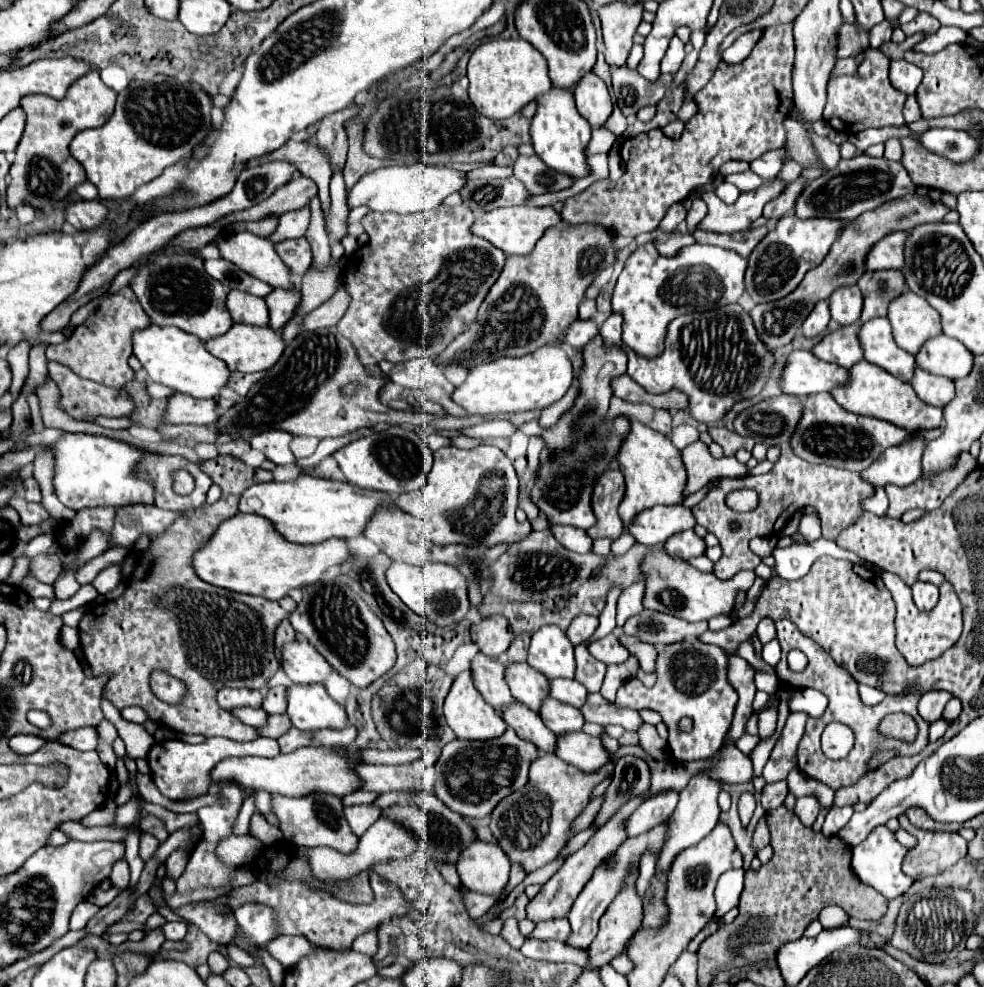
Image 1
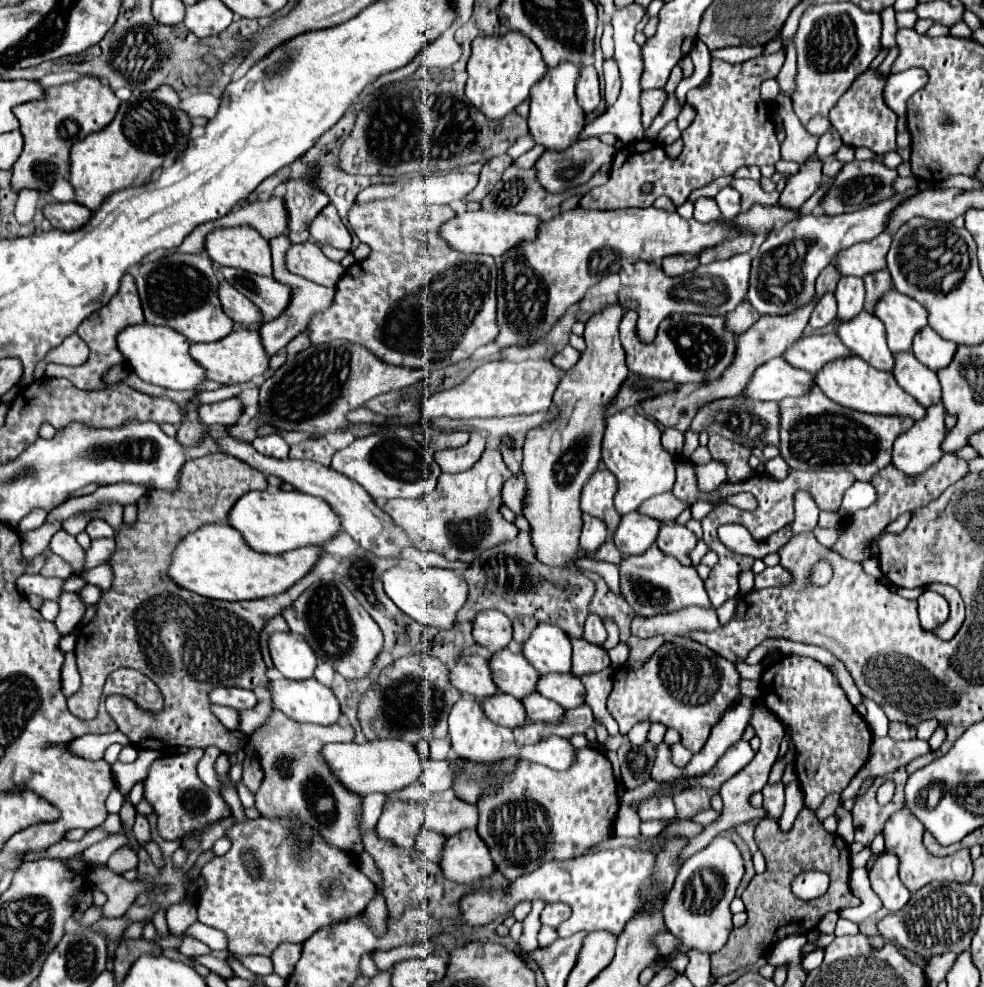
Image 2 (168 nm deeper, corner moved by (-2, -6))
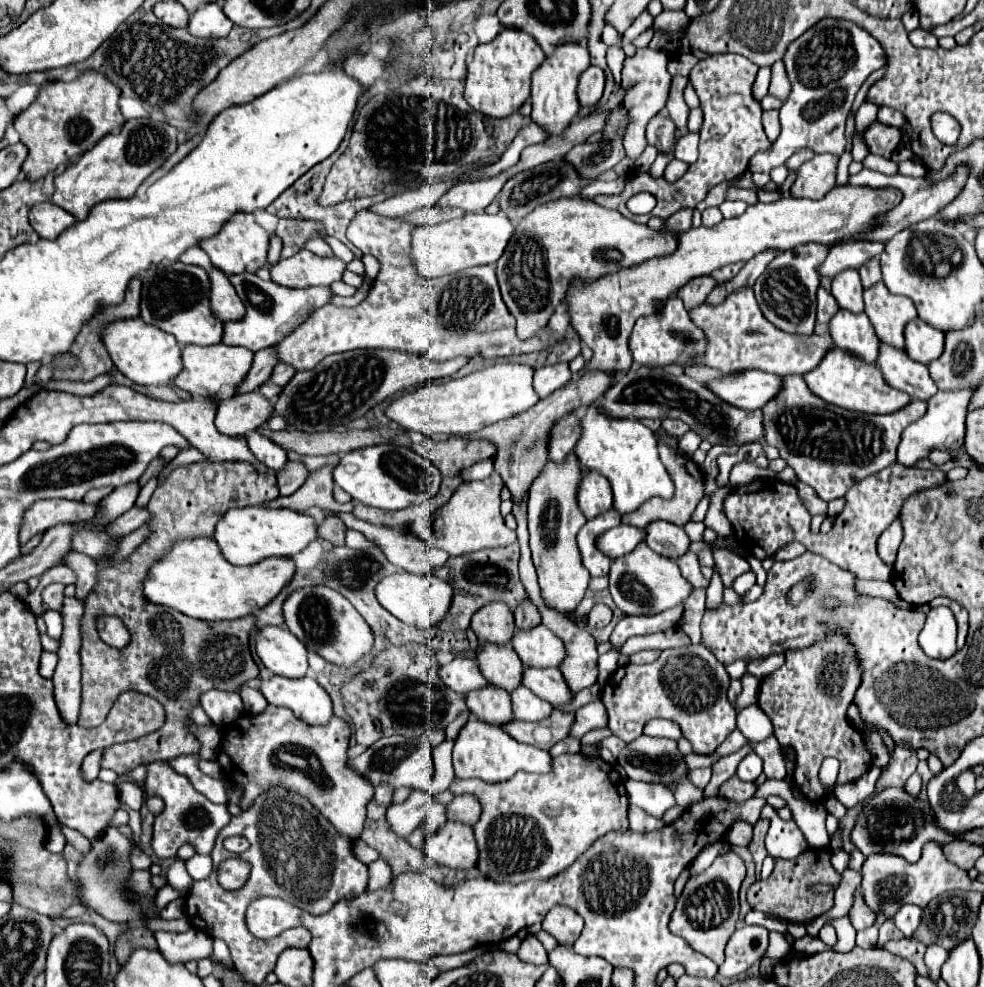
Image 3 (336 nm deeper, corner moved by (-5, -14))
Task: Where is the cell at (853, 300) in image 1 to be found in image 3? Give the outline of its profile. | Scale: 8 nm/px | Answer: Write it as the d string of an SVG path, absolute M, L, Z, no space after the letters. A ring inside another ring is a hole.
M847 270L837 274L831 284L831 294L835 296L837 304L843 310L849 310L853 314L861 314L865 310L863 286L861 286L857 270Z

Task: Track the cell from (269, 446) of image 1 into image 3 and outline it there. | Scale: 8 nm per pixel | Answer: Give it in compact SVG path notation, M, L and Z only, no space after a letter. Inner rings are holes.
M251 432L247 436L247 444L249 444L249 450L255 454L255 458L261 460L265 466L273 470L281 470L287 464L287 452L275 442L271 442L269 438L259 436L259 432Z

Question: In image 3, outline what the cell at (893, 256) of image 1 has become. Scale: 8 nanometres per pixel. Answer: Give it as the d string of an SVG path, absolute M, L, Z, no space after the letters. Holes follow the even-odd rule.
M845 240L831 248L829 256L819 268L821 276L835 278L843 270L859 270L861 264L869 262L873 256L879 256L885 250L883 242L865 242L865 240Z

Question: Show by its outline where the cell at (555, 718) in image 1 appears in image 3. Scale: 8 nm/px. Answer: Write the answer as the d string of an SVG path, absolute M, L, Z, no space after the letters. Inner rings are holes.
M519 686L515 692L511 692L511 702L513 702L515 720L539 722L539 720L545 720L545 716L551 716L553 712L553 706L549 702L537 698L525 686Z

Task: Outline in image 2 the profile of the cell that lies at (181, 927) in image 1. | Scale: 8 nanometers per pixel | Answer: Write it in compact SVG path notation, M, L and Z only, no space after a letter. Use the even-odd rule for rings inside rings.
M184 940L180 952L186 958L194 958L194 956L202 956L202 954L210 954L212 950L206 948L206 944L198 944L198 940Z

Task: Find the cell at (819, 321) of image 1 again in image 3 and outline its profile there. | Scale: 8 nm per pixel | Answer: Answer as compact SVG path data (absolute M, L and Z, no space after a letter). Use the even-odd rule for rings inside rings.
M819 288L817 290L817 322L819 324L829 324L829 320L837 312L839 312L839 304L835 302L835 298L825 288Z

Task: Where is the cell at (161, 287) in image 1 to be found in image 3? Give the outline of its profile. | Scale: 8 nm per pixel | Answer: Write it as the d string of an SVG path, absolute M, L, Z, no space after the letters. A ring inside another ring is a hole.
M173 262L161 268L151 268L141 276L141 318L177 338L183 346L213 346L223 338L223 324L217 320L209 308L209 274L201 266L189 266L183 262Z

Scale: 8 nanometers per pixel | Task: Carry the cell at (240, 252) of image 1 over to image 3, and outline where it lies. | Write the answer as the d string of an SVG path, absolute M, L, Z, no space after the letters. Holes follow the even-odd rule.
M235 214L219 234L205 238L199 246L207 252L211 264L227 276L241 274L241 272L257 272L259 268L267 266L267 250L269 250L269 234L253 220L251 214Z

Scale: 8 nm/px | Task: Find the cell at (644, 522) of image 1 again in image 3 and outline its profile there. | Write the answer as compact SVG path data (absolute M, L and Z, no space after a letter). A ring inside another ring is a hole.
M619 524L597 538L597 548L601 548L605 556L615 560L619 556L633 552L633 548L637 548L637 544L641 544L643 540L645 540L645 530Z

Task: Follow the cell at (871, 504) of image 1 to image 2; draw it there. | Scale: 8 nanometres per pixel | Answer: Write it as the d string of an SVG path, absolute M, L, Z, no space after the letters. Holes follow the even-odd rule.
M854 482L844 492L844 498L842 498L842 504L838 508L838 514L842 518L848 518L856 510L862 510L862 508L868 508L870 504L874 504L874 500L876 500L876 490L868 482Z

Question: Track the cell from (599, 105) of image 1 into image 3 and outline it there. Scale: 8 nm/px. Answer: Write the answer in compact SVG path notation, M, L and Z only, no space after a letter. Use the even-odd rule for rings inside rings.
M589 66L581 78L579 78L579 88L577 88L577 96L581 106L589 106L595 108L601 94L603 94L603 86L605 86L605 74L601 68L597 66Z

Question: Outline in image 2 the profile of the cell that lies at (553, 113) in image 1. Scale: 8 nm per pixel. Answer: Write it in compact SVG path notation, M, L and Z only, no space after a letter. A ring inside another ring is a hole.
M562 62L554 68L548 68L544 78L530 90L530 116L528 116L530 134L534 136L536 144L546 146L548 150L566 150L570 144L578 140L578 134L586 124L584 110L578 106L574 94L578 74L580 74L578 66L574 66L572 62Z

